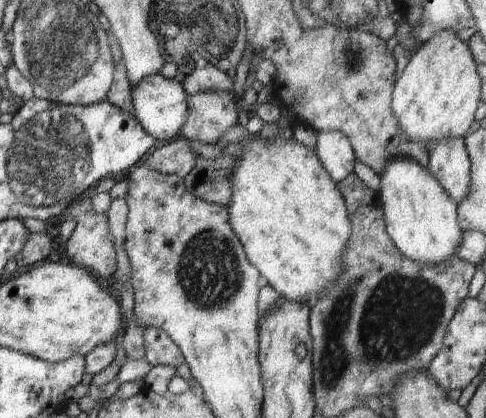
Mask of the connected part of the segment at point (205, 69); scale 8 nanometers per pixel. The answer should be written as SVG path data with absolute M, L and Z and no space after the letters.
M197 60L197 65L182 81L182 87L187 95L206 90L220 90L233 92L233 81L226 71L218 69L209 61Z

